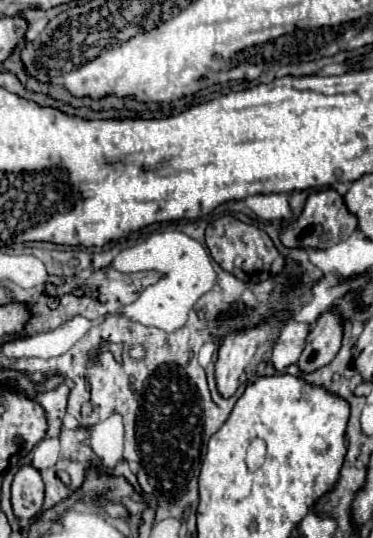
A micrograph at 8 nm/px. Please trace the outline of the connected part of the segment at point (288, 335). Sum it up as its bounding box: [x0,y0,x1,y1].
[270,321,310,371]

